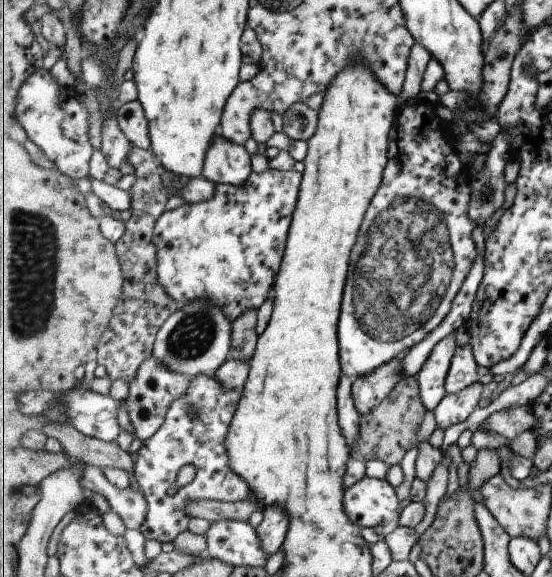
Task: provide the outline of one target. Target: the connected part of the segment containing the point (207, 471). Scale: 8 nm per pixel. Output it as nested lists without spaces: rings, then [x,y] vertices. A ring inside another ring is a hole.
[[[196,375],[189,390],[169,407],[164,426],[144,437],[143,446],[135,454],[134,478],[140,490],[148,497],[148,519],[139,529],[146,540],[173,543],[178,536],[189,531],[191,517],[185,510],[189,502],[203,499],[235,502],[244,501],[253,496],[253,490],[249,483],[232,469],[226,444],[229,425],[236,415],[242,398],[243,392],[241,390],[226,389],[219,378],[215,378],[215,376]],[[187,464],[193,464],[196,468],[196,475],[190,483],[177,488],[177,472]]]

